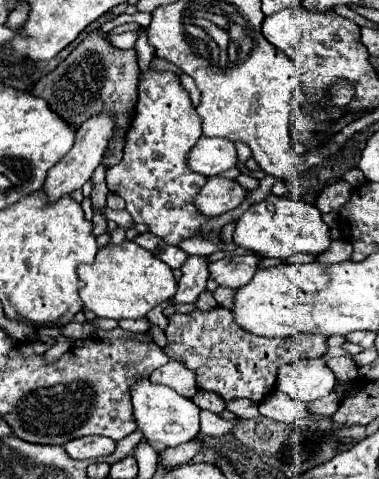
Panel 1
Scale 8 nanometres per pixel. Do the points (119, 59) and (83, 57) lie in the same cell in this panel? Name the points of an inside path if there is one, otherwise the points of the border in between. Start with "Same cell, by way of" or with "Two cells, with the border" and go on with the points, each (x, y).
Same cell, by way of (101, 57)

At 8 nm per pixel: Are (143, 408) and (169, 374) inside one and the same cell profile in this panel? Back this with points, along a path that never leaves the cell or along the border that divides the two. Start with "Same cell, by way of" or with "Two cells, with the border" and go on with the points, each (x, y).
Two cells, with the border (149, 378), (152, 384), (169, 386), (180, 396), (192, 399)

